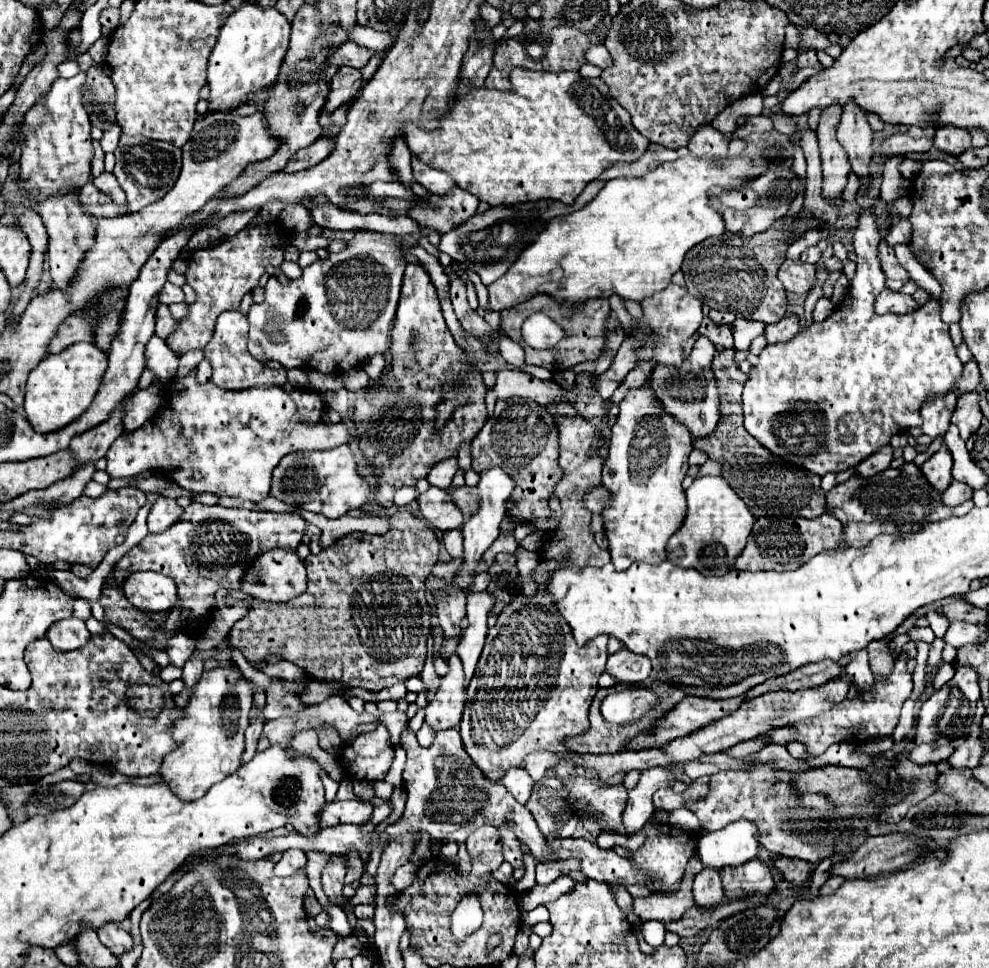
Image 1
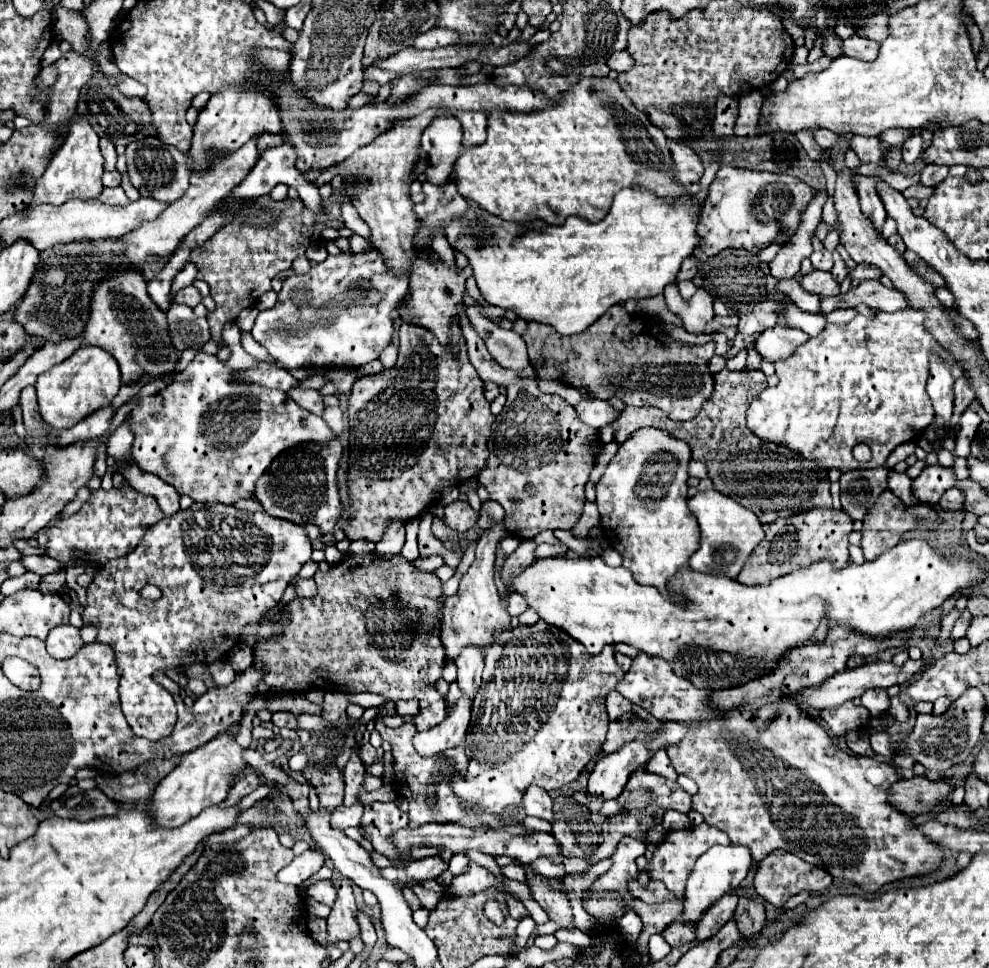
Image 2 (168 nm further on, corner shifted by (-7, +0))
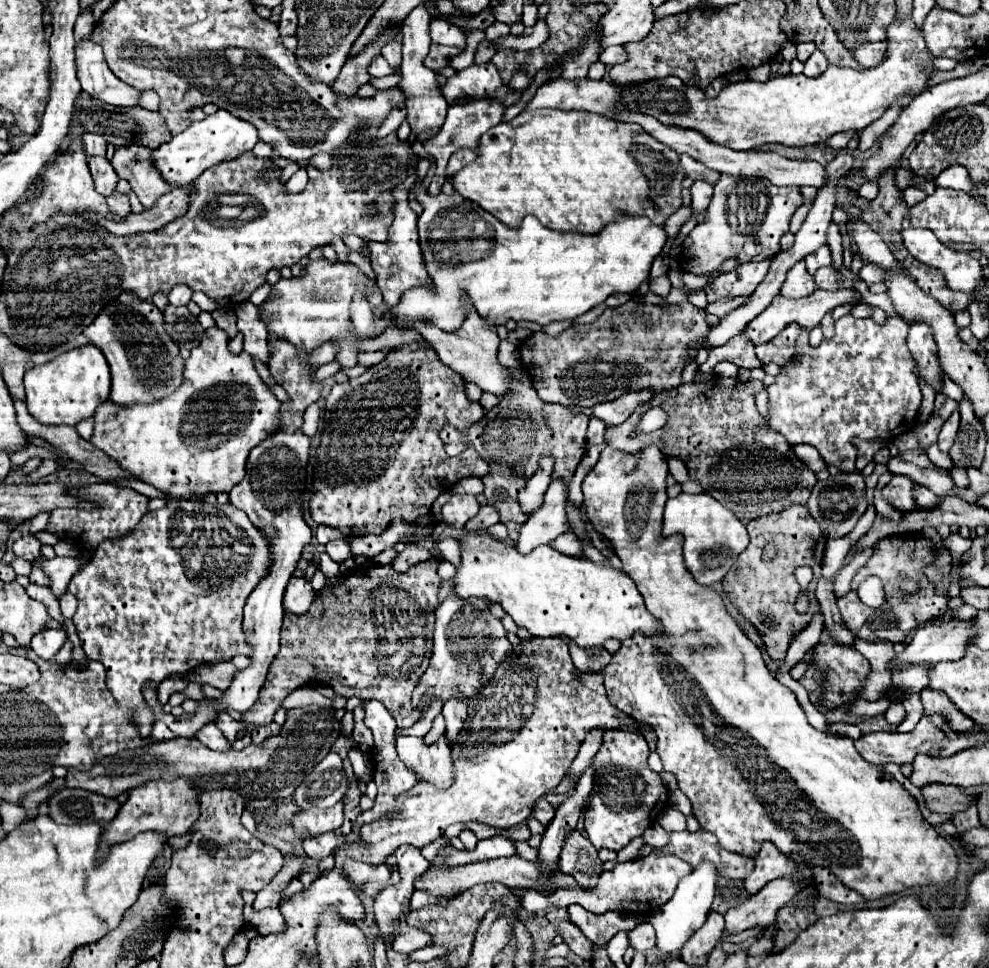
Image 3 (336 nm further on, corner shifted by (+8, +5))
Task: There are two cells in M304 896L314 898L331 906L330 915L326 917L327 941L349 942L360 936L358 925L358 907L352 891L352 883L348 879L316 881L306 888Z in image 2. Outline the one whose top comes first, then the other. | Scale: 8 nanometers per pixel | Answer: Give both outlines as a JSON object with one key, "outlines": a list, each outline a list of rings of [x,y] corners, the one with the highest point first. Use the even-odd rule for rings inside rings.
{"outlines":[[[[348,879],[333,880],[336,887],[337,898],[331,906],[330,915],[326,917],[327,941],[349,942],[360,936],[361,929],[358,925],[358,907],[352,891],[352,883]]],[[[333,880],[316,881],[306,888],[304,896],[314,898],[317,902],[322,902],[327,906],[333,906],[337,898],[336,887]]]]}

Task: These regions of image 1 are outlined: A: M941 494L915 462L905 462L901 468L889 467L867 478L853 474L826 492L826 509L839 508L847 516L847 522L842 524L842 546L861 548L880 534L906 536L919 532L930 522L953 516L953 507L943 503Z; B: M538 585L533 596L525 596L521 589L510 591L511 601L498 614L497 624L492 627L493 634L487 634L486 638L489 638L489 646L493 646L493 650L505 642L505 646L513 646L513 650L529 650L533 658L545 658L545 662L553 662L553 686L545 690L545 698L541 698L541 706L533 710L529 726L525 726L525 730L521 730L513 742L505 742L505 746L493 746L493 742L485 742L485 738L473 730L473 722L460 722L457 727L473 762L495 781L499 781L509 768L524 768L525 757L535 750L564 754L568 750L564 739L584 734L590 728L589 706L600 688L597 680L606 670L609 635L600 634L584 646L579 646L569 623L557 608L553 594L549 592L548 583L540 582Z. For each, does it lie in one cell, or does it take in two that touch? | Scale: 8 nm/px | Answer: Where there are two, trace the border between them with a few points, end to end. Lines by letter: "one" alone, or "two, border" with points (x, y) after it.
A: one
B: one

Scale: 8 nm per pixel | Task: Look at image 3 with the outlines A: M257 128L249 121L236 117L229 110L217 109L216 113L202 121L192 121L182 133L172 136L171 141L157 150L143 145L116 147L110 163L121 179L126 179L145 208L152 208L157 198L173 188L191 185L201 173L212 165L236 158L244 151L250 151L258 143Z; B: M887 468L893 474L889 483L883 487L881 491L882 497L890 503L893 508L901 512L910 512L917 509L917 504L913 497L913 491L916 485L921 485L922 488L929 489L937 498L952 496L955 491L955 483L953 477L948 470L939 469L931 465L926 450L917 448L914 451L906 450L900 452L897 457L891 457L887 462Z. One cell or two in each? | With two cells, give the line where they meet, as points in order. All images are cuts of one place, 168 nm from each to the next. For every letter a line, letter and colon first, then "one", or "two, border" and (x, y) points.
A: two, border (154, 150), (152, 153), (154, 166), (167, 181), (176, 187)
B: two, border (893, 474), (906, 475), (916, 484)

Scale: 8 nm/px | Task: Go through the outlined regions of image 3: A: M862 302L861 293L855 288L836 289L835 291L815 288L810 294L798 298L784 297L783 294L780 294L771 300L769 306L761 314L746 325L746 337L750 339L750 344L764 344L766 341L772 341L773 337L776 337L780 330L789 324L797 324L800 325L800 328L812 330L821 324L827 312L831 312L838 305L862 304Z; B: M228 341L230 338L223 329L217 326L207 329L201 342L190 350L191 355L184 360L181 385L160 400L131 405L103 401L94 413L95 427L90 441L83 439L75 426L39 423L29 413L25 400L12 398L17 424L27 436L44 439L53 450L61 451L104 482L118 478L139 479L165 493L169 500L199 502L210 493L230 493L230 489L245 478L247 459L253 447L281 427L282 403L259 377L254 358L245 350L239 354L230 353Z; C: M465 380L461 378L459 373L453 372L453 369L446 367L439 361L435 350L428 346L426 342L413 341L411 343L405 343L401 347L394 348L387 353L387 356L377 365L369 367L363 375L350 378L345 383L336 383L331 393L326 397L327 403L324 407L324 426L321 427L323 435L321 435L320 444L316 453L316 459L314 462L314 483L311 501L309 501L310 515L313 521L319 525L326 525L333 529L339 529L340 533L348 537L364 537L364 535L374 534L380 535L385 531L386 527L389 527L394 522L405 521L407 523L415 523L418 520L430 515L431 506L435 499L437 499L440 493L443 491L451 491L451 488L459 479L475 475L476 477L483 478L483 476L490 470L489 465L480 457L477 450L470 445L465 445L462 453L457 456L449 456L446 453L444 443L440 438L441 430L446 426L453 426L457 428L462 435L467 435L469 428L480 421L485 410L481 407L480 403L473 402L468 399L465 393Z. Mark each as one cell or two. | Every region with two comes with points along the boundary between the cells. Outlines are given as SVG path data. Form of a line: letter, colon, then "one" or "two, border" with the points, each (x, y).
A: one
B: two, border (89, 442), (104, 451), (122, 468), (127, 470), (132, 477)
C: one

